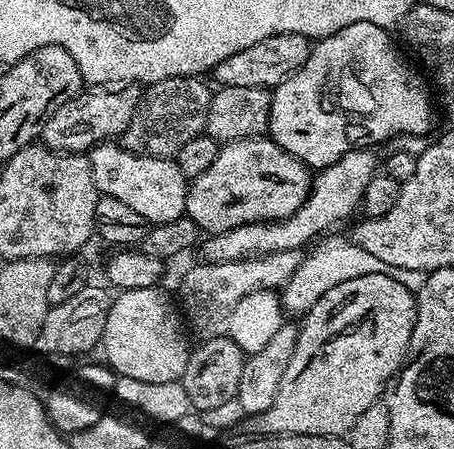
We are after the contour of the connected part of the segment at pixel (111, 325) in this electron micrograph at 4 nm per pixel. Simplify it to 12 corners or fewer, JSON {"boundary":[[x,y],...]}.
{"boundary":[[163,288],[114,295],[101,351],[119,378],[180,381],[184,319]]}

